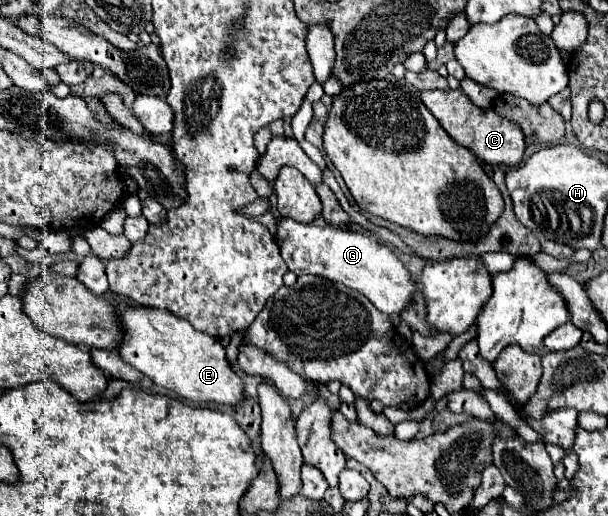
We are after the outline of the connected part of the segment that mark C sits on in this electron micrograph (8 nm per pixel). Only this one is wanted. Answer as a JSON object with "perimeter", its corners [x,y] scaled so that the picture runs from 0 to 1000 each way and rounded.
{"perimeter":[[[757,172],[753,176],[694,176],[691,192],[704,207],[704,215],[720,231],[727,250],[747,273],[770,285],[789,312],[809,316],[809,320],[829,320],[829,324],[845,324],[859,312],[859,297],[865,289],[859,254],[836,231],[826,231],[822,223],[816,223],[809,211],[796,215],[783,207]]]}

